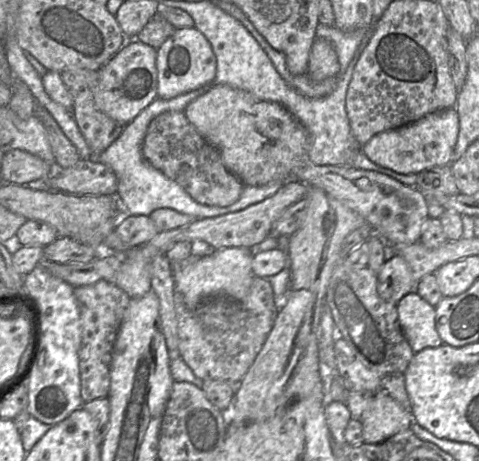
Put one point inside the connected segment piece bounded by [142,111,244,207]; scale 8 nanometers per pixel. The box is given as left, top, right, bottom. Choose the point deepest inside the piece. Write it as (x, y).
(172, 145)

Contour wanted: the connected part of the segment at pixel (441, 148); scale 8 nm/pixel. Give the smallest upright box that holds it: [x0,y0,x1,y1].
[361,107,459,174]

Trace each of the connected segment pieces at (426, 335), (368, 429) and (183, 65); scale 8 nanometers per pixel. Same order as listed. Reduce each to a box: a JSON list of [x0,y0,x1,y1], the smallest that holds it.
[[396,291,443,353],[361,391,414,444],[157,27,217,99]]

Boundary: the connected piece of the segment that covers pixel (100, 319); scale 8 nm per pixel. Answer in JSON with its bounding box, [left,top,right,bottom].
[74,280,130,402]

